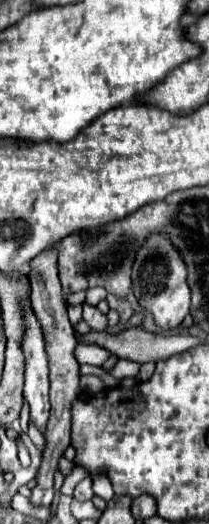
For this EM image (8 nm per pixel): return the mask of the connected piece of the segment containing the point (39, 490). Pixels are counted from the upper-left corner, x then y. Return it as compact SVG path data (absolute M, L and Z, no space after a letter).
M52 247L38 255L32 261L32 275L30 275L30 287L32 287L32 307L36 317L42 323L44 339L46 339L46 353L50 361L50 421L46 423L46 449L42 451L42 463L36 473L36 485L32 489L30 501L34 505L50 505L54 497L54 473L58 469L58 459L64 455L64 451L70 445L70 405L74 397L80 393L80 377L78 377L78 361L74 359L74 347L76 337L74 329L66 315L66 301L58 279L58 265L56 265L56 253L58 247Z

